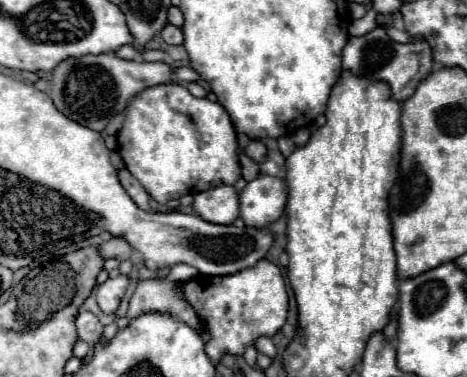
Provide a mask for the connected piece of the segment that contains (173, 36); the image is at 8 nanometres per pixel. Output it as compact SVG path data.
M167 22L167 26L163 26L163 30L161 30L161 38L163 38L167 44L175 44L175 46L183 44L183 32L181 32L181 28L171 26L169 22Z

